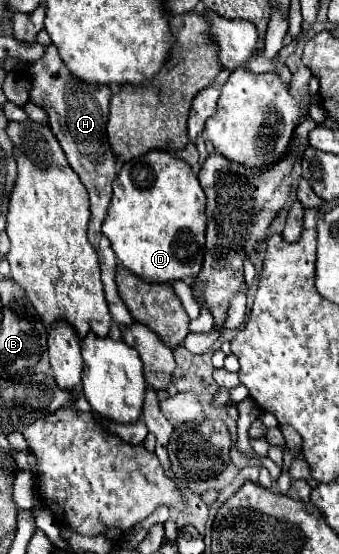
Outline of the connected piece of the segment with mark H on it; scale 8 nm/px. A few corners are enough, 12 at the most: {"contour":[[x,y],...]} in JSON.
{"contour":[[56,46],[28,64],[32,102],[90,194],[88,240],[116,324],[132,324],[102,234],[116,156],[112,90],[78,80]]}

